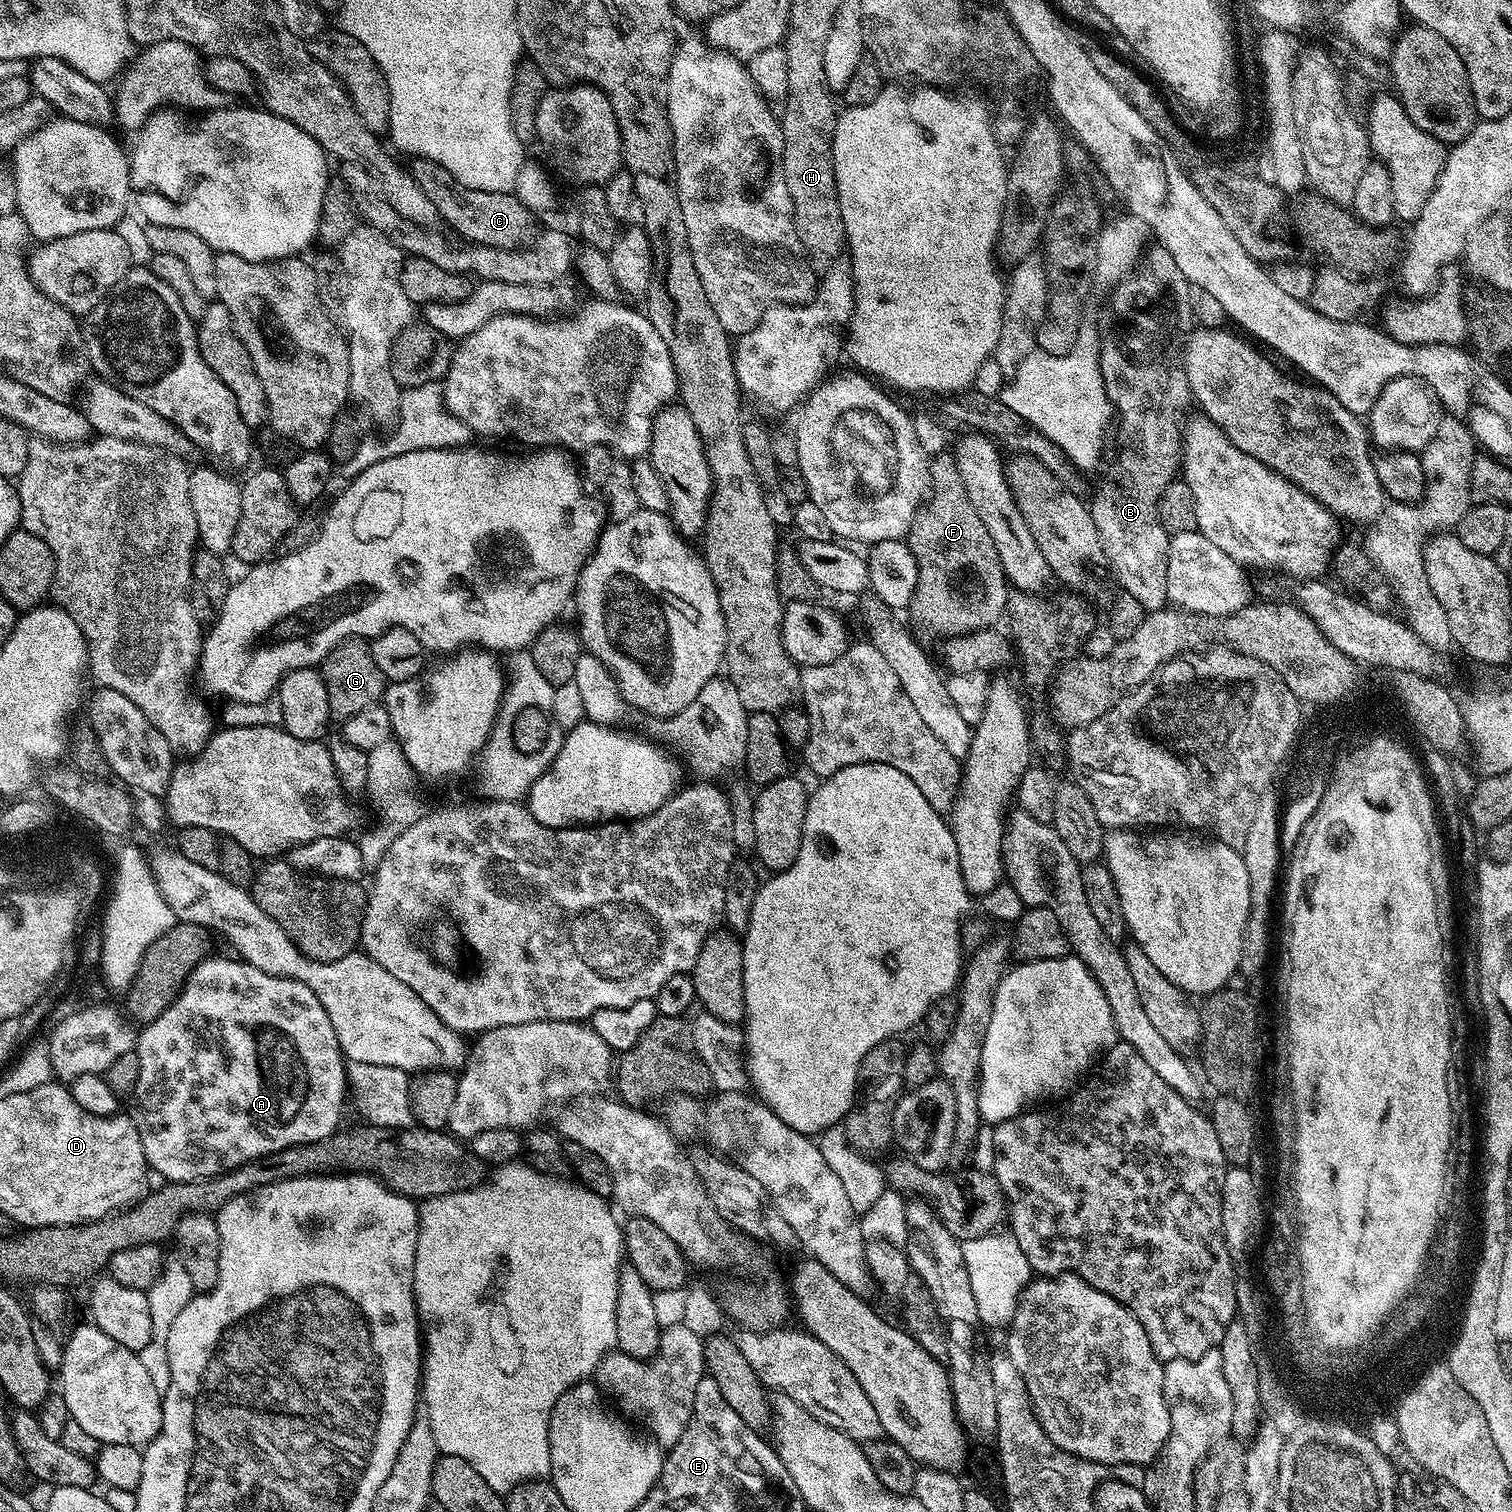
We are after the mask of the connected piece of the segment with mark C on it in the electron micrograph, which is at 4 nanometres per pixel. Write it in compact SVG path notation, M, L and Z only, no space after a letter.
M415 157L410 164L412 177L435 208L437 217L444 220L447 229L459 239L491 248L512 249L526 239L532 213L512 192L474 190L462 187L451 179L449 171L433 160Z

